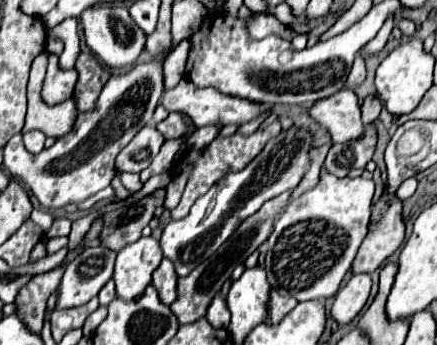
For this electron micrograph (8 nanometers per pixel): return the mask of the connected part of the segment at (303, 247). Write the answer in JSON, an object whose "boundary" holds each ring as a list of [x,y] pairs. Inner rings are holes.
{"boundary":[[[321,172],[319,184],[285,208],[267,238],[265,268],[273,290],[295,300],[325,300],[335,296],[367,234],[371,200],[373,180],[363,176],[337,178]]]}

